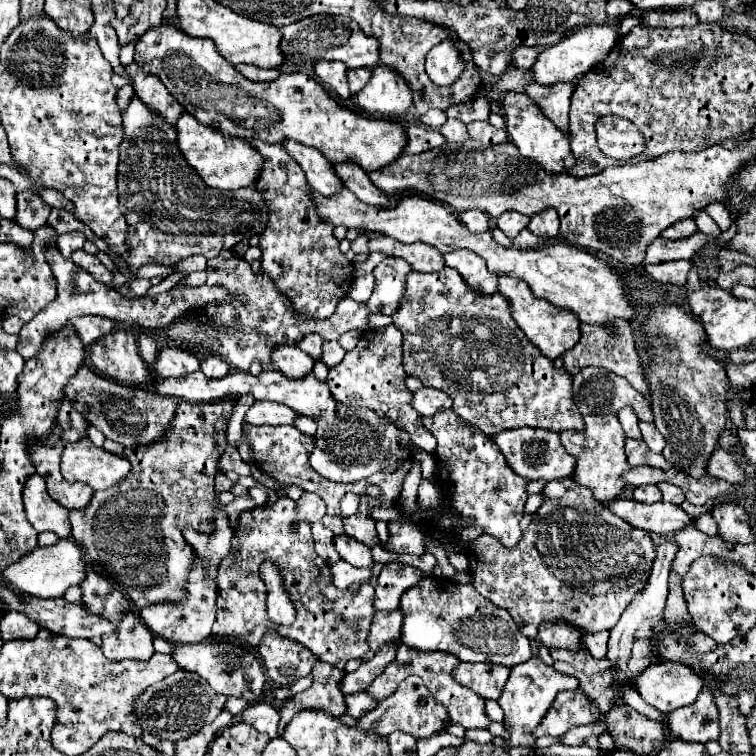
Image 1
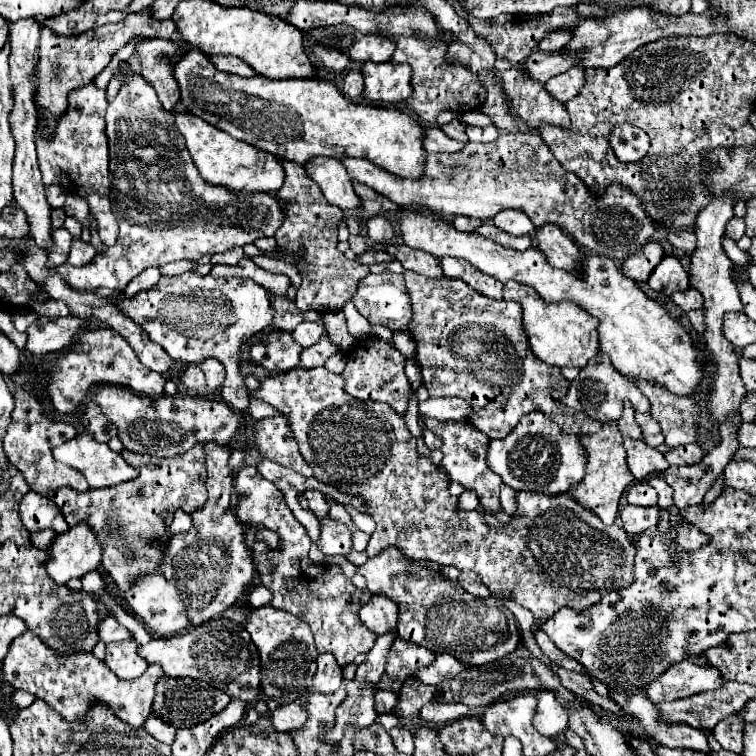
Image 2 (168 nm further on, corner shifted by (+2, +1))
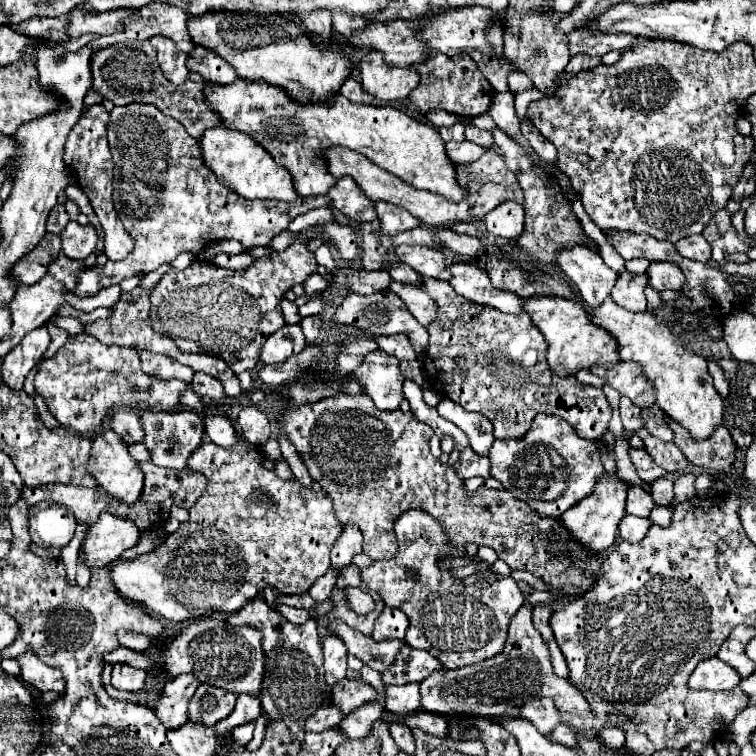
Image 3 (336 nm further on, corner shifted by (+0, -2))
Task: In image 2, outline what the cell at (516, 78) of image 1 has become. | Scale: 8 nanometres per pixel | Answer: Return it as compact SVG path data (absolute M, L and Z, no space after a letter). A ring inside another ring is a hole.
M534 51L522 65L526 77L538 83L546 83L550 77L578 64L578 57L570 57L570 55L567 56L567 59L551 59L550 57L549 53Z

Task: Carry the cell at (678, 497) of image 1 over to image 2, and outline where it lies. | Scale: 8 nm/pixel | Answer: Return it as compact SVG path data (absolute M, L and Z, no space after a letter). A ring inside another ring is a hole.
M658 475L650 477L648 483L658 491L658 505L660 505L662 509L670 509L670 507L674 505L674 499L672 499L674 491L672 491L672 487L670 487L662 477L658 477Z

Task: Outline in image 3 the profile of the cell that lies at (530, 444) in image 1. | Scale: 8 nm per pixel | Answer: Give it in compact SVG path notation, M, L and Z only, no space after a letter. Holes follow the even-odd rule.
M538 414L522 438L494 440L488 458L492 464L492 478L502 482L504 490L524 500L544 518L560 518L572 504L590 496L596 480L604 474L598 444L576 436L570 424L554 414Z

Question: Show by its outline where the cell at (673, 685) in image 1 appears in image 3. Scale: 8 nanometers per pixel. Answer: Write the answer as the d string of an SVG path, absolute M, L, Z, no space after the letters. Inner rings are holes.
M714 656L696 666L688 684L692 690L732 690L738 682L740 674L730 664L724 664Z

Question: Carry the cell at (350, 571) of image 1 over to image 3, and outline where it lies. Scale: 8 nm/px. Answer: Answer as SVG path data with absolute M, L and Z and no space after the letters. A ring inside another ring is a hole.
M420 510L402 512L394 524L394 530L398 536L400 552L392 560L378 560L372 566L368 566L366 570L362 570L362 580L384 598L386 606L398 608L408 616L410 628L406 632L406 644L412 648L418 648L418 650L426 650L434 658L438 658L442 654L442 666L452 668L452 670L482 662L486 658L492 658L498 652L502 652L506 638L508 638L510 618L518 612L520 604L524 602L522 592L520 592L518 584L514 582L514 578L500 576L500 584L490 584L486 580L478 580L474 584L462 584L456 576L452 576L450 570L446 570L446 568L440 570L440 552L450 552L452 544L448 544L448 536L440 528L440 524L426 512L420 512ZM408 568L416 570L418 578L410 580L410 576L406 572Z

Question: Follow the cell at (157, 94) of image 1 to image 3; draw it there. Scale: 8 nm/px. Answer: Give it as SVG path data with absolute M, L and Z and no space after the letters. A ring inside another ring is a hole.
M156 35L150 39L150 43L156 46L158 50L158 62L162 68L162 74L172 82L172 84L182 84L188 76L188 68L186 68L186 60L188 54L178 50L172 40L168 40L166 36Z

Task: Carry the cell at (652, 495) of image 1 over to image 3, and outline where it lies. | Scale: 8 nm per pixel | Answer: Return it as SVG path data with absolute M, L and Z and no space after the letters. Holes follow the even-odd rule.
M640 486L628 488L628 500L626 500L626 514L648 518L654 508L654 500L648 492L644 492Z

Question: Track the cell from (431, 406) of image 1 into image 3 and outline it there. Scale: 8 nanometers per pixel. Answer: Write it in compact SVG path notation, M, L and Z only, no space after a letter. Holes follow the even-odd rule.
M442 398L436 408L442 418L454 422L468 436L468 442L474 452L478 452L480 456L488 456L494 442L494 434L492 434L492 422L486 416L466 412L460 404L448 398Z

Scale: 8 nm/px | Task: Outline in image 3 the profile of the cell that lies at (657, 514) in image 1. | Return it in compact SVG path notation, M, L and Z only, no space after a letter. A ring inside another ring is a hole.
M626 514L618 526L618 532L620 532L620 538L626 542L640 542L646 536L650 526L652 524L648 518L636 518L632 514Z

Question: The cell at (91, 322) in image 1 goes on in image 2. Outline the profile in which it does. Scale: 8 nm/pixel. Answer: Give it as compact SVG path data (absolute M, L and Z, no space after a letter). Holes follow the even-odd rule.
M38 317L28 329L28 351L36 357L44 353L64 351L74 343L74 337L82 329L80 317Z

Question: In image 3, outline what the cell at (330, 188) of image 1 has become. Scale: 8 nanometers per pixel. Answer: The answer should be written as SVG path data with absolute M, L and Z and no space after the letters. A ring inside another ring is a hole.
M344 176L340 178L332 190L328 192L328 196L332 198L332 206L336 210L340 210L344 216L348 216L350 220L356 220L356 222L364 222L364 220L376 220L376 208L374 208L374 202L368 200L364 196L364 192L360 190L360 186Z

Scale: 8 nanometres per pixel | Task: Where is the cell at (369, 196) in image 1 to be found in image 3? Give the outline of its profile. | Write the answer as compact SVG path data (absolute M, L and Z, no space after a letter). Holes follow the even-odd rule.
M376 202L376 212L378 212L378 220L380 220L380 226L382 226L382 232L388 234L388 236L404 232L404 230L412 230L412 228L422 224L408 210L400 208L400 206L394 206L394 204Z

